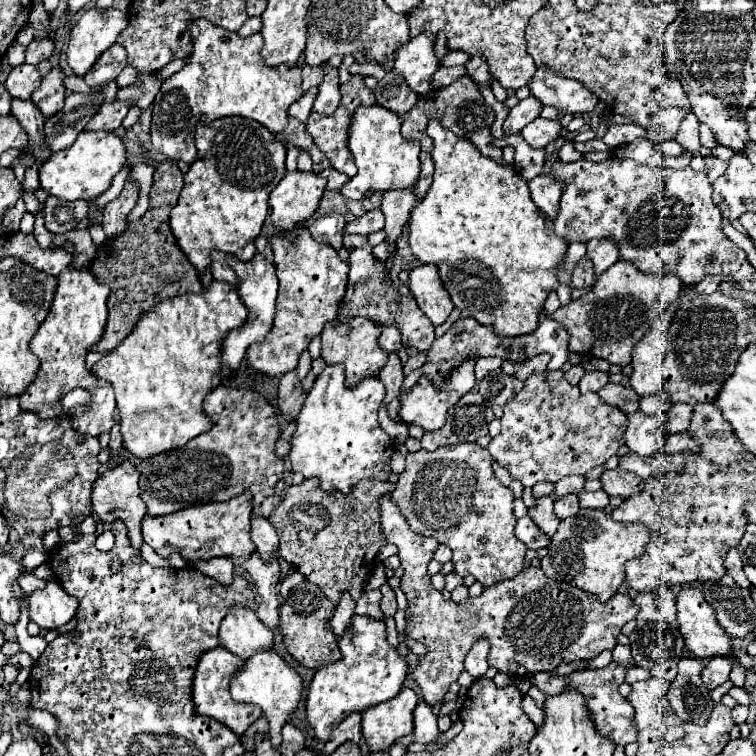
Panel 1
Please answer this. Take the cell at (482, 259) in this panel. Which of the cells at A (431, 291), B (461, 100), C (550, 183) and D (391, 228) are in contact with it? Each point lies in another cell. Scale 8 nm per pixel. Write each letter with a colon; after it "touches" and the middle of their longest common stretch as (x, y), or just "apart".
A: touches (442, 283)
B: touches (465, 138)
C: touches (536, 204)
D: touches (410, 212)

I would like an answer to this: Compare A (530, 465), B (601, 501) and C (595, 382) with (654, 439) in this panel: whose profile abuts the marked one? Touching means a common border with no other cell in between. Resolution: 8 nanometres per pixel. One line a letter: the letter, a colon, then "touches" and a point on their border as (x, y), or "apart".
A: touches (625, 430)
B: apart
C: apart

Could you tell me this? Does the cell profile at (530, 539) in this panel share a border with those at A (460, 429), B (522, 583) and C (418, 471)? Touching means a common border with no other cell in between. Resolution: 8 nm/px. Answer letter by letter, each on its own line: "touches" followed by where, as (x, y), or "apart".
A: apart
B: apart
C: touches (517, 536)

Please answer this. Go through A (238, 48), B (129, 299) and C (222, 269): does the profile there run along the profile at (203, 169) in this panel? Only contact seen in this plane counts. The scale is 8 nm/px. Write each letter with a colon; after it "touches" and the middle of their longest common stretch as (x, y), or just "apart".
A: touches (244, 117)
B: touches (173, 233)
C: touches (211, 257)

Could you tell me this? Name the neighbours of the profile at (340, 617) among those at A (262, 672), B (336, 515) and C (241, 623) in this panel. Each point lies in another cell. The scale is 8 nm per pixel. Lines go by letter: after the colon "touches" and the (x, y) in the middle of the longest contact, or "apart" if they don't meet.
A: apart
B: touches (349, 594)
C: apart

